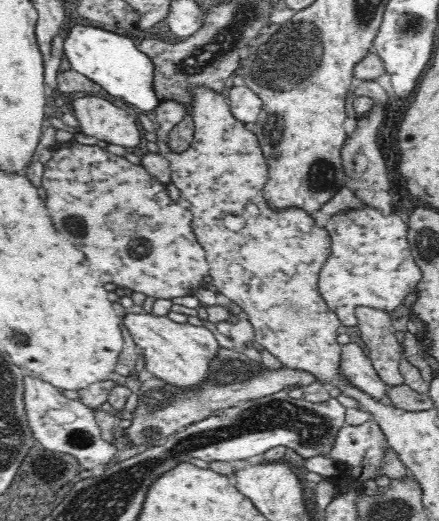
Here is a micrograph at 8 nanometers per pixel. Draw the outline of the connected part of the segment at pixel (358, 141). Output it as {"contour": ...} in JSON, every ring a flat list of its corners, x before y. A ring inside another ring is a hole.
{"contour":[[374,101,374,106,368,113,362,117,357,117,357,127,347,135,345,144,341,149,341,159,343,170,346,176,345,188,349,188,363,205,371,208,371,201,375,194,380,191,389,191,391,183,389,183,389,175,387,175,387,167,385,159,377,145,377,134,379,125,384,120,385,106,377,104]]}

